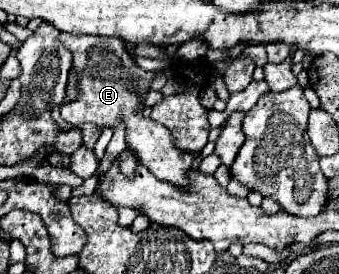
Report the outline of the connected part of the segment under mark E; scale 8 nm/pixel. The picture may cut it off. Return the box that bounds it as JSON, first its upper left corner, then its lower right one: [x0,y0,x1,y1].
[58,33,194,187]

